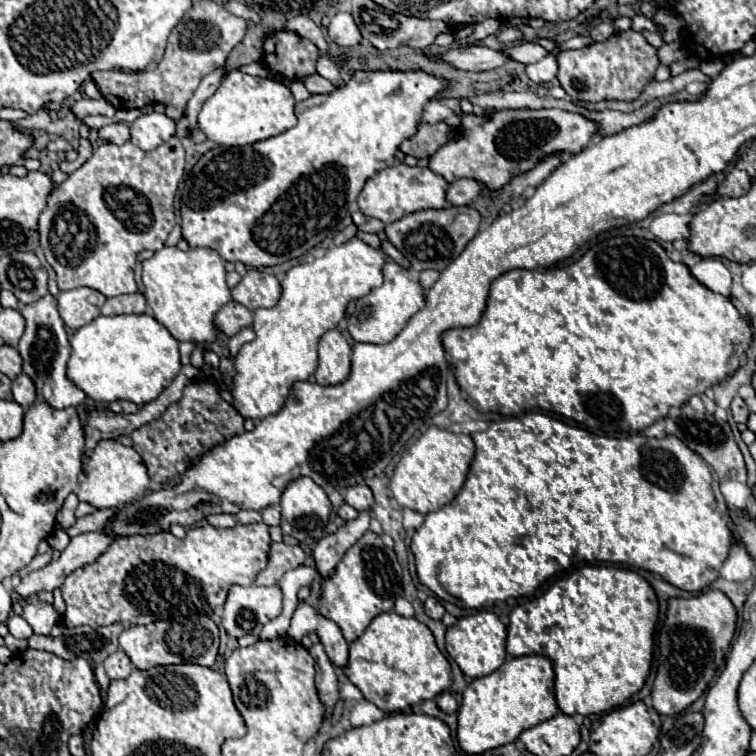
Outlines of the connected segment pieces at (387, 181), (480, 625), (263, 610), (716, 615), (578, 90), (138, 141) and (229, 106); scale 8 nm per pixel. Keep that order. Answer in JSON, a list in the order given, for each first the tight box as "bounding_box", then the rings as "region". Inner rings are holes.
[{"bounding_box":[358,163,450,223],"region":[[[396,163],[392,167],[382,169],[380,173],[376,173],[366,181],[362,193],[358,195],[358,205],[366,217],[374,217],[384,223],[390,223],[416,211],[450,207],[446,199],[446,191],[448,191],[446,179],[430,171],[428,167],[408,167],[406,163]]]},{"bounding_box":[446,611,506,679],"region":[[[478,611],[466,617],[460,617],[456,625],[446,631],[446,651],[458,663],[462,673],[470,679],[490,675],[506,661],[506,625],[498,619],[496,613]]]},{"bounding_box":[222,585,282,637],"region":[[[234,585],[224,603],[222,625],[230,637],[260,635],[262,627],[282,613],[282,591],[278,585]]]},{"bounding_box":[652,591,736,715],"region":[[[706,591],[700,597],[692,597],[692,599],[670,599],[666,621],[658,633],[660,657],[658,657],[658,673],[656,673],[656,681],[654,681],[654,689],[652,689],[654,709],[660,715],[682,713],[706,691],[708,683],[716,675],[714,657],[720,655],[722,645],[726,645],[726,649],[730,649],[734,631],[736,631],[736,609],[722,591]]]},{"bounding_box":[558,31,660,103],"region":[[[620,31],[602,43],[592,43],[576,51],[562,51],[558,55],[558,81],[572,101],[598,103],[604,99],[634,101],[640,97],[644,87],[654,79],[660,65],[656,49],[636,31]]]},{"bounding_box":[130,113,176,151],"region":[[[144,113],[134,123],[130,123],[132,143],[144,151],[156,149],[160,143],[168,141],[176,131],[176,123],[162,113]]]},{"bounding_box":[198,71,296,145],"region":[[[230,71],[218,91],[202,105],[198,115],[198,127],[206,137],[218,145],[252,145],[256,141],[280,135],[296,125],[294,97],[290,89],[272,79],[258,79],[242,71]]]}]

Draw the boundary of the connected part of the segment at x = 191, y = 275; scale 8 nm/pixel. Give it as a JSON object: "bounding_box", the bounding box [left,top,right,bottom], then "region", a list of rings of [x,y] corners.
{"bounding_box":[142,247,232,345],"region":[[[162,247],[160,251],[154,253],[152,259],[142,263],[142,283],[144,283],[144,297],[148,301],[152,317],[158,323],[162,323],[176,341],[188,341],[194,345],[208,345],[218,339],[220,331],[214,323],[214,317],[222,309],[222,305],[232,301],[232,293],[226,285],[224,259],[214,249],[180,251],[176,247]]]}

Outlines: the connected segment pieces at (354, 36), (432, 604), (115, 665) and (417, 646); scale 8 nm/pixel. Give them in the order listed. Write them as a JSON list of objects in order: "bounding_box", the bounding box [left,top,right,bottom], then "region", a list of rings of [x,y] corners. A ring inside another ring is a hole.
[{"bounding_box":[328,13,362,47],"region":[[[336,13],[328,25],[328,35],[334,43],[338,43],[340,47],[352,47],[358,45],[362,35],[360,29],[356,27],[354,19],[350,13]]]},{"bounding_box":[424,597,446,619],"region":[[[428,597],[426,603],[424,603],[424,609],[426,609],[426,615],[428,615],[430,619],[442,619],[442,615],[446,613],[444,607],[438,603],[436,597]]]},{"bounding_box":[104,651,132,679],"region":[[[116,651],[114,655],[110,655],[104,661],[104,669],[106,669],[106,673],[108,673],[110,679],[126,679],[130,675],[130,671],[132,671],[132,663],[126,657],[126,653]]]},{"bounding_box":[344,613,452,713],"region":[[[380,613],[378,617],[372,619],[368,629],[362,633],[362,637],[358,637],[358,641],[354,641],[350,645],[350,661],[348,661],[348,667],[344,669],[344,673],[362,691],[364,699],[372,701],[384,713],[394,713],[394,709],[404,711],[408,707],[418,705],[418,701],[434,699],[436,695],[446,691],[452,681],[450,663],[436,647],[432,631],[426,625],[422,625],[420,621],[406,619],[398,613]]]}]

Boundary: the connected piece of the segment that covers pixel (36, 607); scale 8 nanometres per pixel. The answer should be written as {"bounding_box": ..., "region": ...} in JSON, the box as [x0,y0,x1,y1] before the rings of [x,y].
{"bounding_box":[22,599,60,635],"region":[[[38,599],[26,603],[22,617],[28,621],[34,633],[40,633],[40,635],[50,635],[50,629],[60,621],[60,615],[56,613],[54,605]]]}

